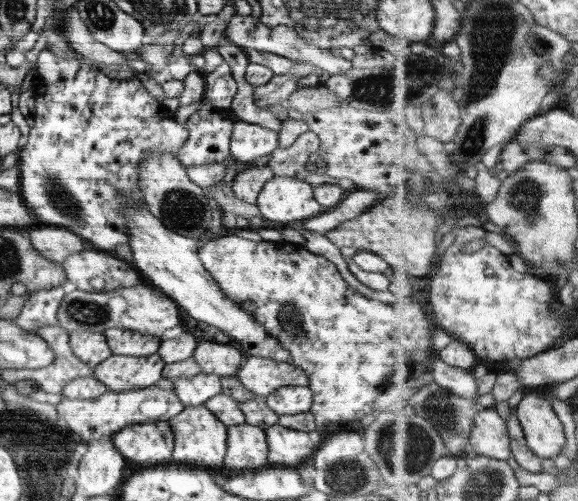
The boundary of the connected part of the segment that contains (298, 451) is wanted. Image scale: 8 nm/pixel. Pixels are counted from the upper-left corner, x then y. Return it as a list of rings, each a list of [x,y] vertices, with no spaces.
[[[275,424],[265,430],[268,443],[268,461],[283,463],[287,466],[301,463],[312,451],[318,448],[306,431]]]

